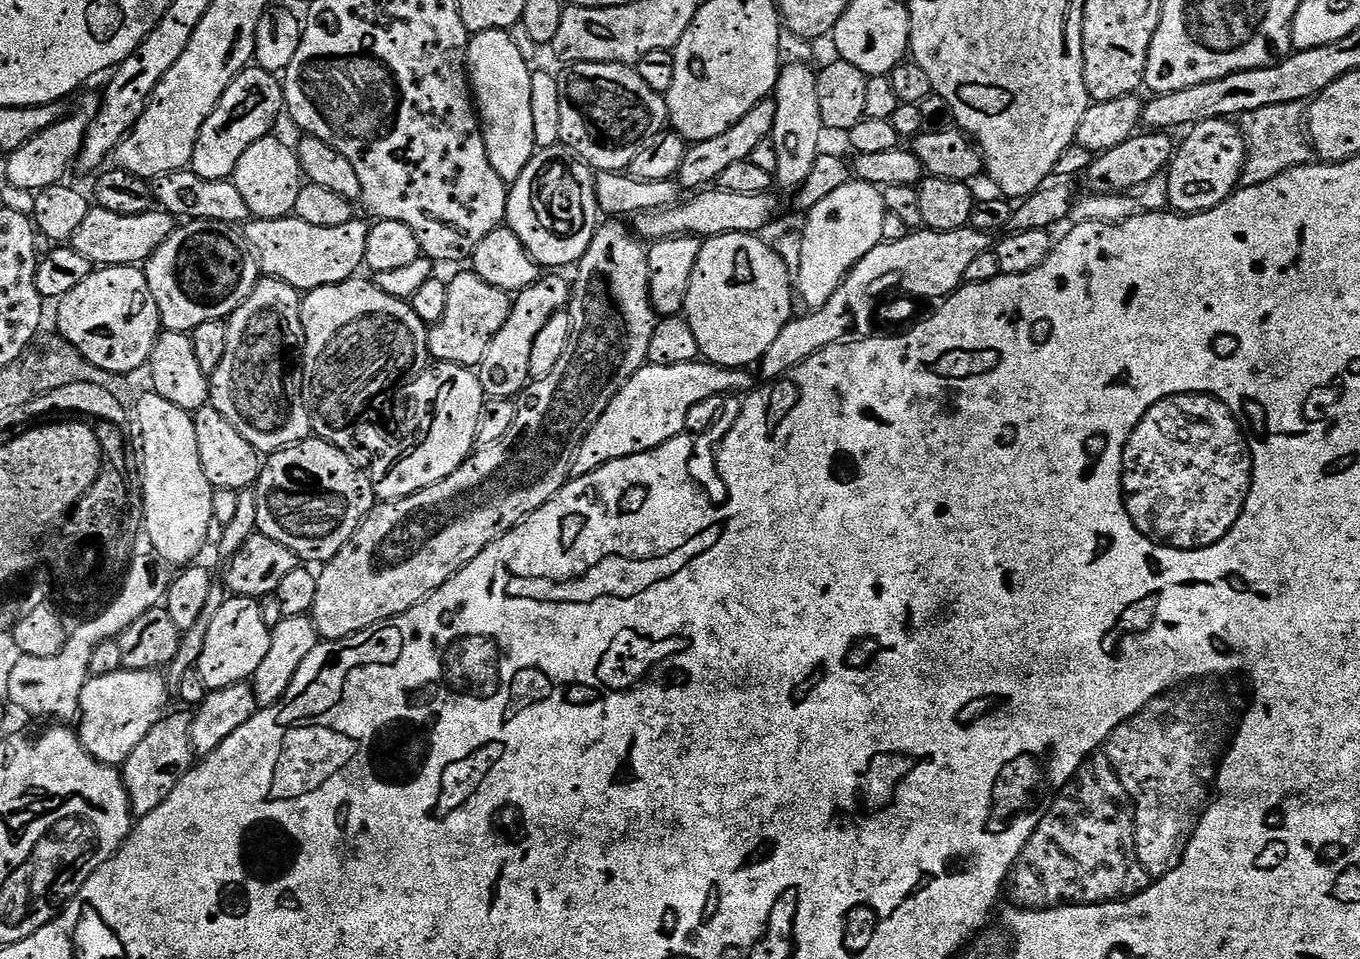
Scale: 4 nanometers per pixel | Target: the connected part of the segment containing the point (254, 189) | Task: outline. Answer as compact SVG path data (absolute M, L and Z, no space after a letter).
M269 134L254 142L254 146L250 146L250 150L246 150L242 158L238 158L238 166L230 177L232 183L238 186L238 194L242 194L242 198L246 201L249 213L257 220L280 220L283 216L292 216L296 210L300 189L306 183L300 171L299 155L293 149L291 152L282 141L275 140L274 137L275 135Z

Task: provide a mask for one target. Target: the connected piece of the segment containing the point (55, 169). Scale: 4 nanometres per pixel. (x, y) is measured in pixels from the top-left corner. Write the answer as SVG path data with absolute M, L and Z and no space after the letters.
M84 96L79 97L80 105L76 112L65 115L56 121L42 134L38 134L34 139L28 140L22 146L15 148L13 152L7 153L4 164L4 172L8 175L8 180L20 192L35 194L44 188L49 188L61 183L68 172L71 164L75 165L80 158L80 151L84 149L84 141L88 139L88 133L92 130L92 124L96 121L96 115L100 112L101 97Z

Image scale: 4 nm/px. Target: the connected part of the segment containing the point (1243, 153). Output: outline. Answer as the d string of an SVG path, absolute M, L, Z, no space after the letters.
M1211 120L1195 125L1184 140L1184 145L1175 149L1167 169L1169 205L1177 213L1191 214L1208 212L1214 206L1226 202L1237 191L1248 161L1248 141L1245 140L1239 123L1227 120Z

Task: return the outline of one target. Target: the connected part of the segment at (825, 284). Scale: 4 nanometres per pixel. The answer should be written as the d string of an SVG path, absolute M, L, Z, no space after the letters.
M853 178L846 186L834 190L834 194L822 198L818 206L807 209L808 221L804 224L804 233L799 236L796 232L788 232L774 240L776 253L782 258L782 262L788 268L789 273L794 274L794 284L798 289L798 296L805 300L809 309L815 310L826 306L830 298L834 298L834 290L848 277L848 273L870 250L885 243L882 234L882 222L886 222L888 208L884 204L883 191L875 184L868 184L864 180Z

